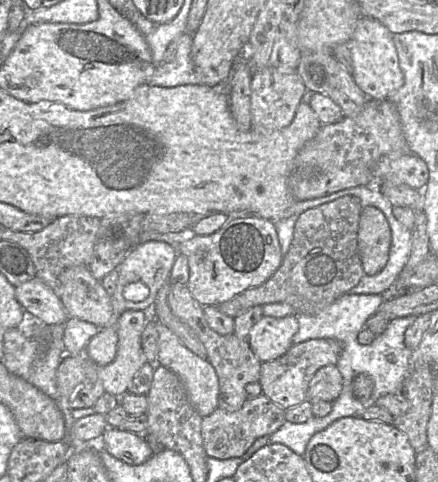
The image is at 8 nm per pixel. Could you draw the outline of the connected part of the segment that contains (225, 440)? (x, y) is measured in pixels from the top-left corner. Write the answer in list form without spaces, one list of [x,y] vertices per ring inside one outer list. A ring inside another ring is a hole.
[[[264,394],[247,399],[243,406],[234,412],[218,407],[202,419],[201,435],[207,456],[217,459],[243,458],[253,443],[266,435],[272,435],[285,422],[286,410]]]

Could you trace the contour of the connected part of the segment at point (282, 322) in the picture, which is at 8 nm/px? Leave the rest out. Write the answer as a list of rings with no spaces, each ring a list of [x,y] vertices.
[[[296,314],[283,318],[263,316],[249,332],[251,350],[262,363],[280,358],[293,345],[298,325]]]

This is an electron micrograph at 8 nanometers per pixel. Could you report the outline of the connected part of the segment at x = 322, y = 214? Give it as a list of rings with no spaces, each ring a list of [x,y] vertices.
[[[343,196],[297,215],[292,242],[276,272],[262,285],[216,307],[232,318],[253,306],[269,303],[289,304],[296,314],[312,316],[320,313],[342,295],[348,294],[365,274],[358,249],[362,209],[358,197]]]

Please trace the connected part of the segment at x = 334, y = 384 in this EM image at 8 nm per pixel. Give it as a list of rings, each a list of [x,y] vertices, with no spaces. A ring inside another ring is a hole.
[[[337,365],[320,368],[309,383],[307,400],[334,402],[341,394],[343,377]]]

